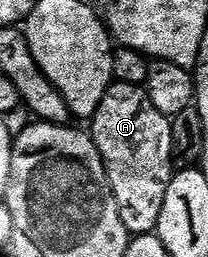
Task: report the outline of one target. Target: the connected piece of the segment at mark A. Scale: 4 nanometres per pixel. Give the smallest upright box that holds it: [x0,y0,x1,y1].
[92,82,176,236]

